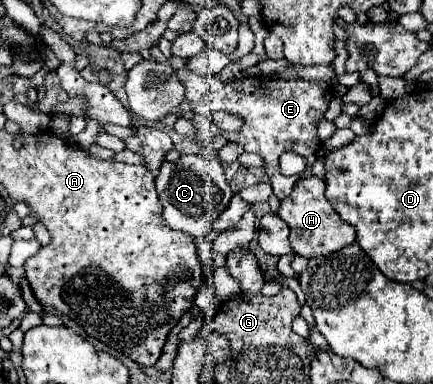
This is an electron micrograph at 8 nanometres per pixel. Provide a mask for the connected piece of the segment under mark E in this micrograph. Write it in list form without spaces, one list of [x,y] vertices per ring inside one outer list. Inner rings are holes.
[[[179,69],[179,81],[185,85],[185,97],[191,101],[197,115],[211,117],[215,111],[227,111],[239,115],[245,123],[237,131],[227,131],[227,139],[239,143],[247,153],[259,153],[265,159],[265,173],[271,179],[273,195],[277,199],[287,199],[291,195],[299,177],[309,177],[311,167],[317,159],[317,149],[321,147],[317,137],[317,123],[323,119],[325,109],[331,99],[331,87],[327,83],[315,81],[273,81],[265,75],[241,77],[231,83],[221,83],[217,75],[195,75],[195,71]],[[283,151],[295,151],[307,157],[307,169],[295,177],[283,177],[279,173],[279,157]]]

